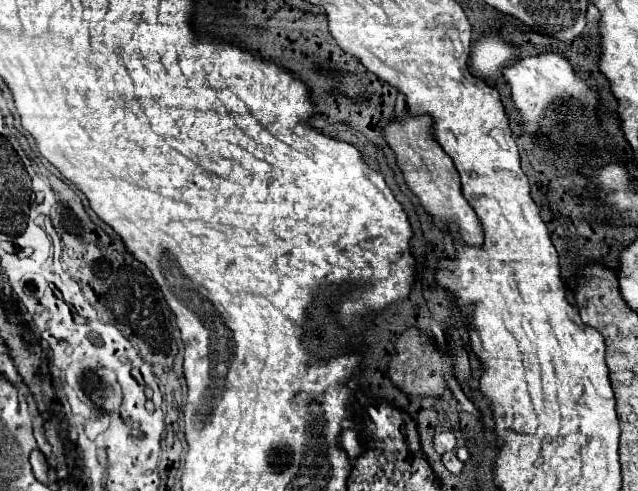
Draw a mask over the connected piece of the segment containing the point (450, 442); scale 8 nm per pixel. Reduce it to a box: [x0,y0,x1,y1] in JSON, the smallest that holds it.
[435,431,457,455]

